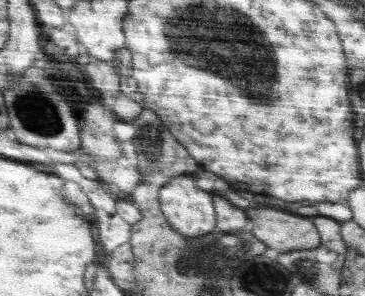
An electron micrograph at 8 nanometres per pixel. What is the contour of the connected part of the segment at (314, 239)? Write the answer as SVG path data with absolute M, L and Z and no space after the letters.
M247 209L245 213L255 223L253 235L267 248L281 253L319 247L319 233L309 216L297 217L281 209Z

